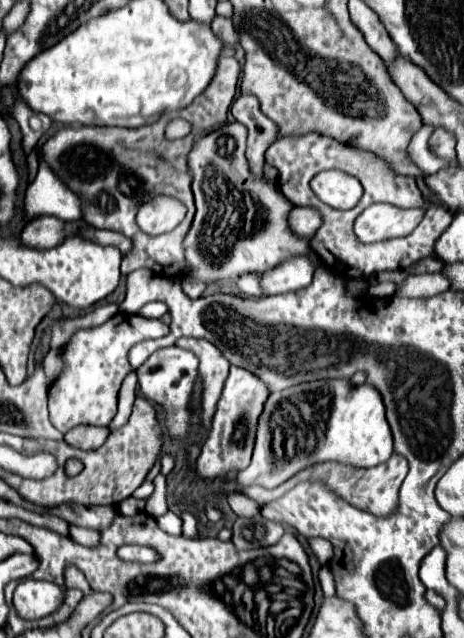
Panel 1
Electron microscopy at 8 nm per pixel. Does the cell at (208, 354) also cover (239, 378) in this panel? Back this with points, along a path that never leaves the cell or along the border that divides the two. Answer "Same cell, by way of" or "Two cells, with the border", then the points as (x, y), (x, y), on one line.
Two cells, with the border (206, 430), (210, 428), (218, 398), (222, 395), (222, 390), (230, 371), (230, 364)

